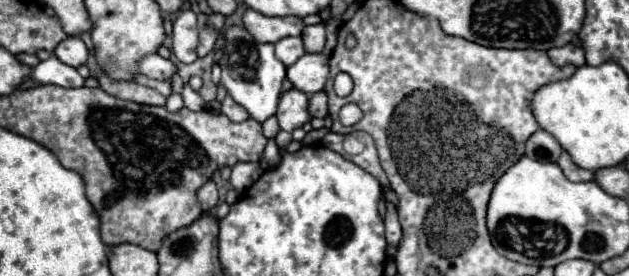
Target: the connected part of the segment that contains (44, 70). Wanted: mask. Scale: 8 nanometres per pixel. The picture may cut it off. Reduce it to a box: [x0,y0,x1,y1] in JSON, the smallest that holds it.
[31,55,83,87]

